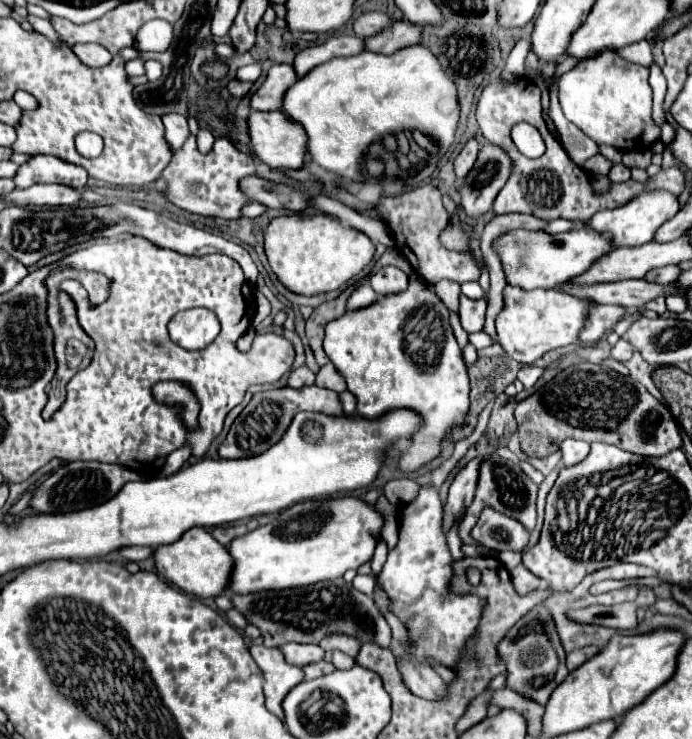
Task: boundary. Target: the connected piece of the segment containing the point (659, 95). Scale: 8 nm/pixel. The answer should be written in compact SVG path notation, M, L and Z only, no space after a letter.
M652 62L652 66L650 66L650 86L654 90L654 116L652 118L658 126L662 126L662 122L664 122L662 98L666 96L666 78L662 74L662 68L656 62Z

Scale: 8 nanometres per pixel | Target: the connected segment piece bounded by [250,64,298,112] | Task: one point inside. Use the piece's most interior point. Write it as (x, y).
(268, 98)

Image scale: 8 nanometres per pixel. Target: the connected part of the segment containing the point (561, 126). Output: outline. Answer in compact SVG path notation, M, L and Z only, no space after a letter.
M554 82L552 86L552 92L550 92L550 118L554 120L558 132L560 132L560 142L564 146L564 150L568 152L568 156L578 164L582 166L588 158L600 154L600 148L590 140L586 138L580 130L574 128L574 124L570 124L562 110L560 110L560 104L558 104L558 82Z

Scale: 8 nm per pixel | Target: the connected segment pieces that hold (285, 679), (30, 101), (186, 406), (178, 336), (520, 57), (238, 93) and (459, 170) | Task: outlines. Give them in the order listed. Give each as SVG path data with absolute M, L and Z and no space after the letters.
M264 644L250 646L250 654L264 672L264 694L266 694L266 708L284 720L282 700L284 696L304 680L304 672L298 666L286 664L280 648L268 648Z
M18 90L16 94L14 94L14 102L22 108L22 110L34 110L36 106L36 100L28 94L28 92L24 92L24 90Z
M160 382L154 386L154 396L166 404L182 406L180 417L188 430L198 426L200 404L184 382Z
M190 308L178 312L170 320L168 330L170 330L170 338L178 346L188 350L200 350L206 348L210 342L214 342L214 338L220 332L220 324L212 310Z
M526 38L518 40L516 46L512 48L512 52L510 52L510 56L506 60L506 66L504 66L500 76L508 78L508 82L514 82L516 78L520 78L524 74L524 58L530 52L530 48L532 48L530 40L526 40Z
M230 80L226 88L230 90L230 94L232 94L232 96L236 96L236 98L242 98L244 94L248 94L248 92L250 92L250 88L252 88L252 82L242 82L242 80Z
M470 138L466 142L466 146L462 148L462 152L456 156L454 160L454 172L456 178L464 178L468 174L468 170L474 166L476 162L476 154L478 154L478 142L474 138Z

